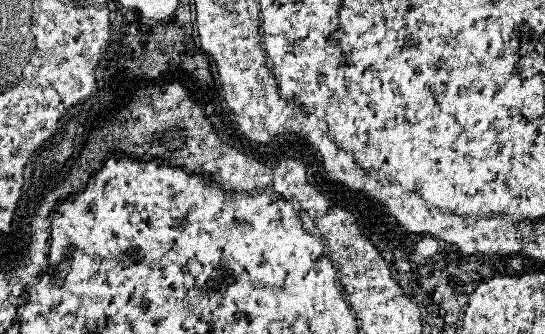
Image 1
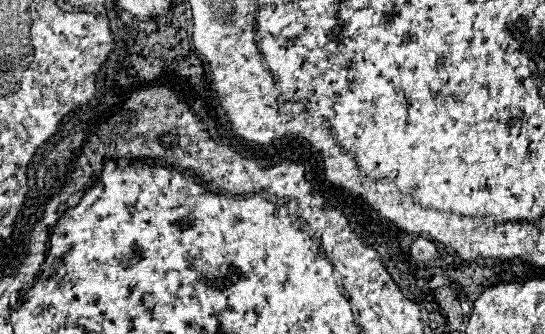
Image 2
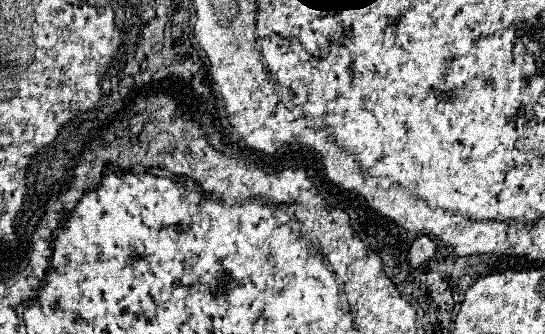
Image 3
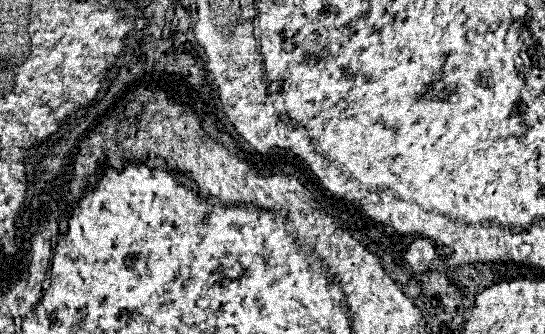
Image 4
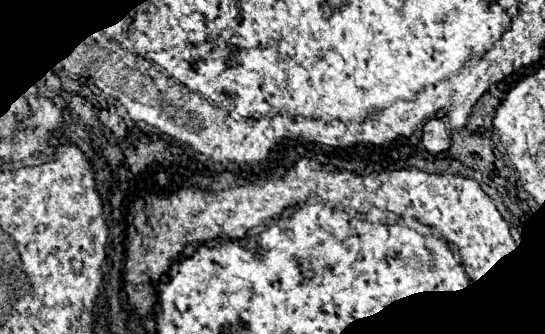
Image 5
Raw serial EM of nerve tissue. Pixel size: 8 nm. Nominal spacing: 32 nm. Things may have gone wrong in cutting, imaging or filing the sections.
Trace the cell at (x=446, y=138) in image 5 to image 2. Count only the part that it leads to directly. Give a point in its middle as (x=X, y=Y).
(x=425, y=249)

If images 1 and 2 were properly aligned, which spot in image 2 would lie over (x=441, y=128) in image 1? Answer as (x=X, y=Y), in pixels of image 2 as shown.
(x=440, y=131)

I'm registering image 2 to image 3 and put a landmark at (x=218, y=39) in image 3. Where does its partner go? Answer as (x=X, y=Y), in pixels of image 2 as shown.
(x=217, y=43)

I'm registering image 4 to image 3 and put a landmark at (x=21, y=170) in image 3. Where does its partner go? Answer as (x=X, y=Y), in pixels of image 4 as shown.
(x=18, y=161)

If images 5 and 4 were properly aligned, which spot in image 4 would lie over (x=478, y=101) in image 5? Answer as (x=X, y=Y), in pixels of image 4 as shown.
(x=475, y=264)

